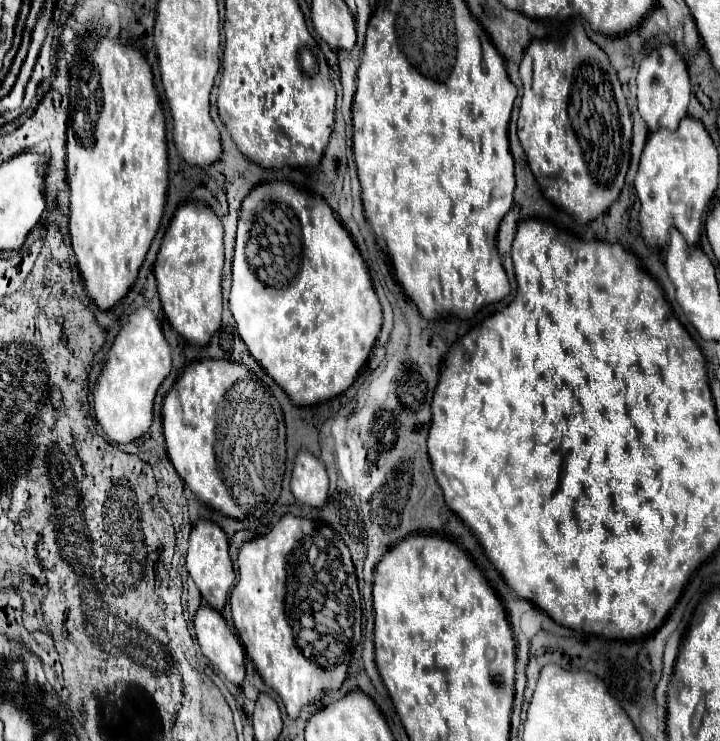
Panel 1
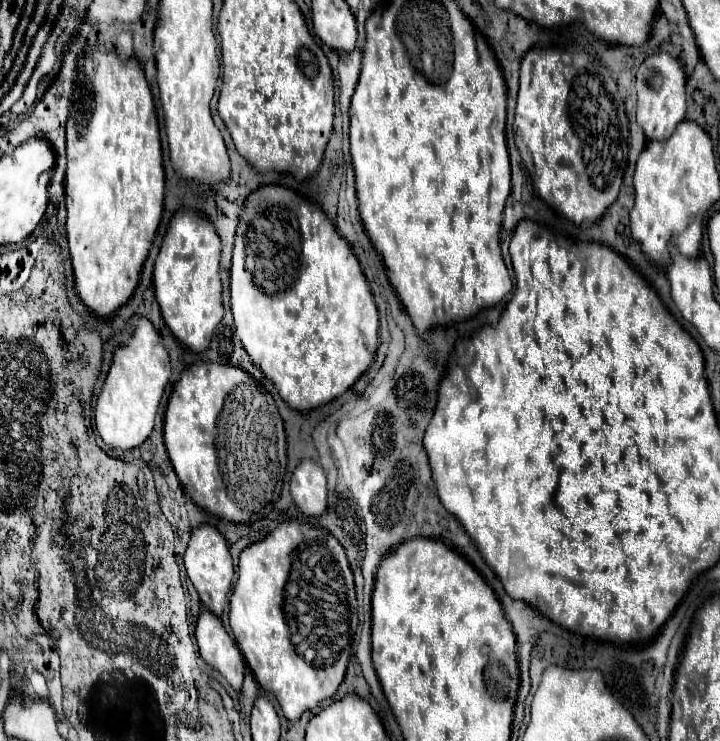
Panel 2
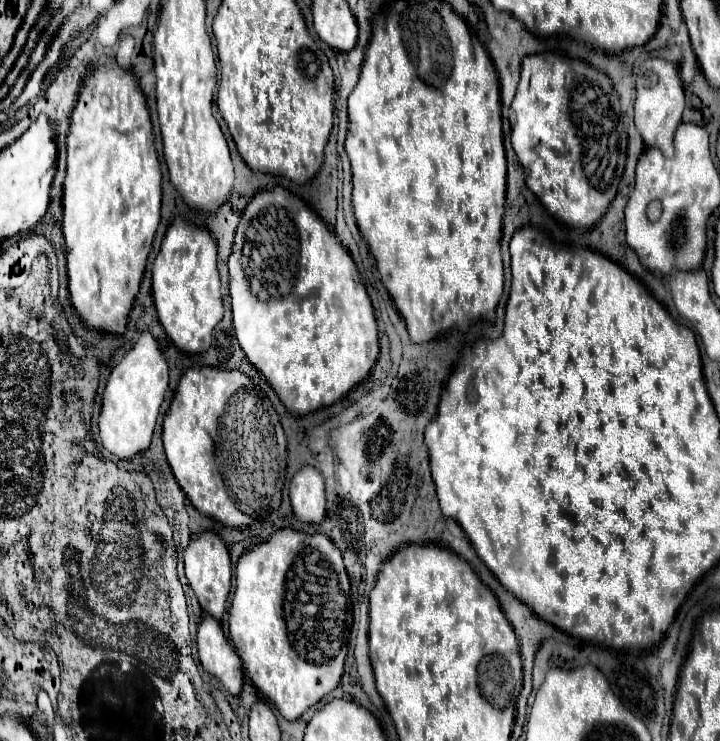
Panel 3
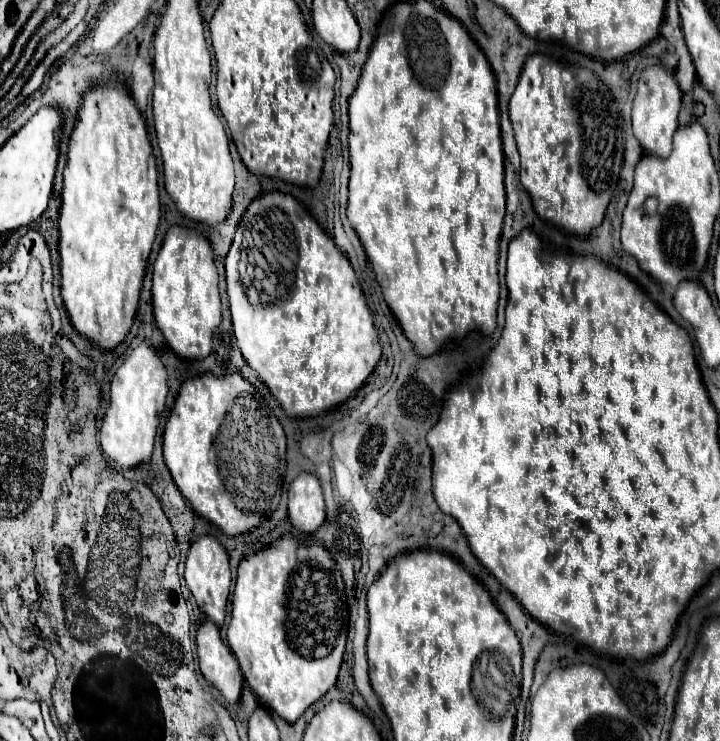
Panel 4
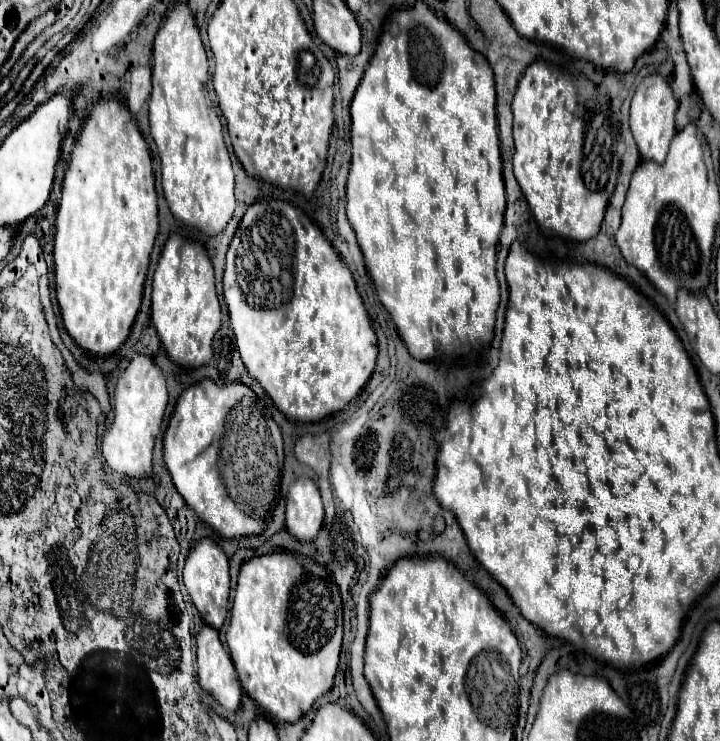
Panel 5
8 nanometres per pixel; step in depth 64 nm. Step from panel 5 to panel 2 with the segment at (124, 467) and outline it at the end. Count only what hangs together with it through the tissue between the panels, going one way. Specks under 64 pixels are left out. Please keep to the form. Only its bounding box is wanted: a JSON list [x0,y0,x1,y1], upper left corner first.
[96,318,170,450]

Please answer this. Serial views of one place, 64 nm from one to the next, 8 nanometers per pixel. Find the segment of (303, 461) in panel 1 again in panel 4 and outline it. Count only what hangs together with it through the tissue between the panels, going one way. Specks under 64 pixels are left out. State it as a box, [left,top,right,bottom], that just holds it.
[288,472,326,534]

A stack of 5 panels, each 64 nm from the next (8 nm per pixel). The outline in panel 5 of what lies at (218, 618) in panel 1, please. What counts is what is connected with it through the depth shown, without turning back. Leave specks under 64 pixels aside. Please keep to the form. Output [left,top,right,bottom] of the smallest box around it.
[196,626,242,712]

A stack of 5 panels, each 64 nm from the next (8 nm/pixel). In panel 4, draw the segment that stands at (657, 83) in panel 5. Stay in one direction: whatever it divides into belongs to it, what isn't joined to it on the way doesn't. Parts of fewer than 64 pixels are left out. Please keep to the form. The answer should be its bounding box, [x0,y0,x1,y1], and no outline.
[632,66,682,158]

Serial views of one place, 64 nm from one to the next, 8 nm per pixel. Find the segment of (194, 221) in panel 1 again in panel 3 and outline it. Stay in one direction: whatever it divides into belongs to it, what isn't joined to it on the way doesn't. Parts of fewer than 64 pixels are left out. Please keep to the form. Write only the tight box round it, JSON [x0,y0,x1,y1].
[152,218,224,354]

